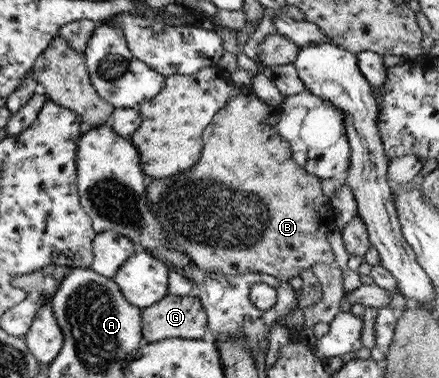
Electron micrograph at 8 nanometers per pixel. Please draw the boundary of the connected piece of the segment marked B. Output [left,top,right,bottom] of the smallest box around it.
[145,83,334,281]

